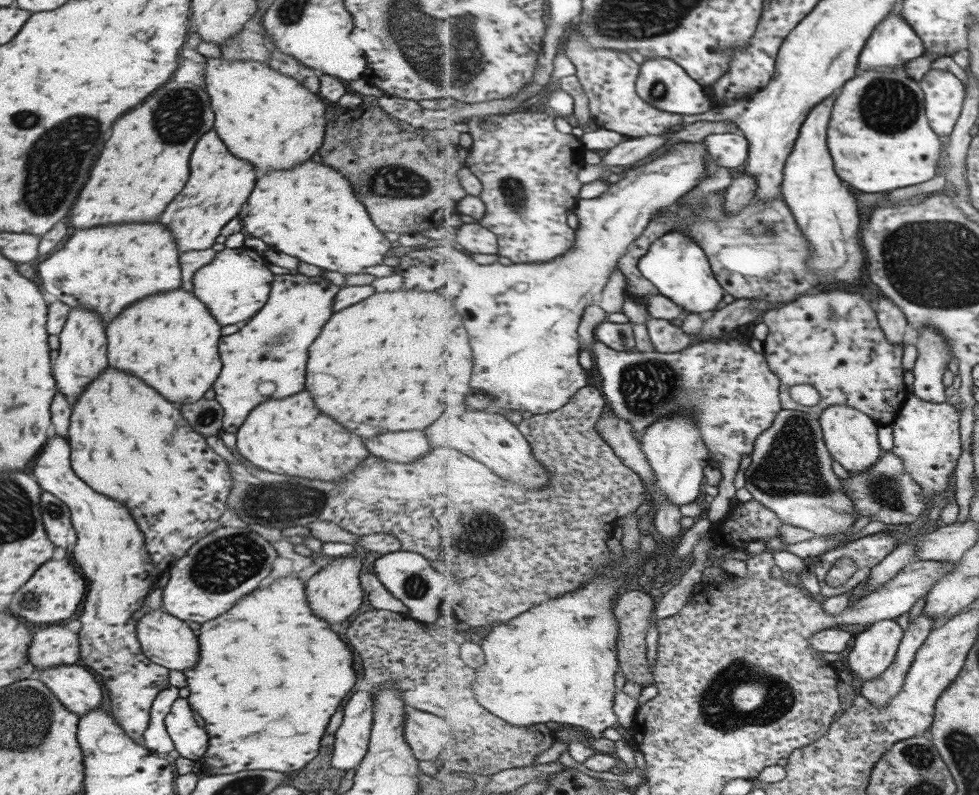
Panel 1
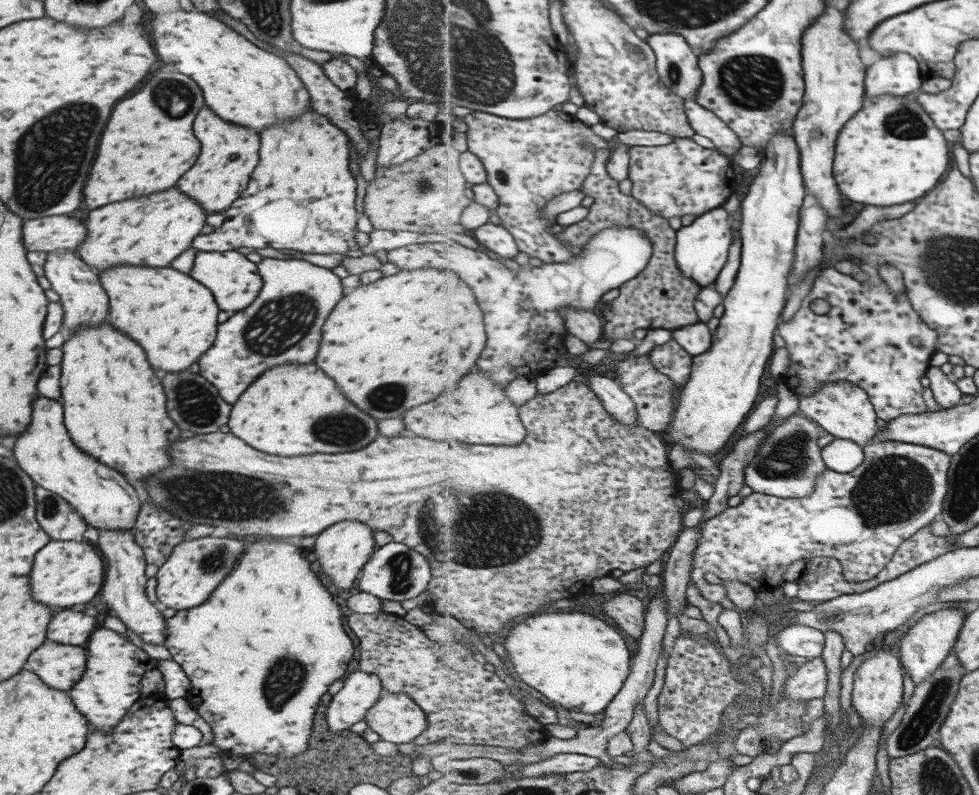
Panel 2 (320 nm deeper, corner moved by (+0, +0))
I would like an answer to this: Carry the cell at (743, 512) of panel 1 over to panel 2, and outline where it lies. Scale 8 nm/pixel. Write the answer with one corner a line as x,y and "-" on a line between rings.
891,440
871,442
863,450
866,460
859,468
847,474
827,468
817,477
817,486
811,496
779,498
752,493
739,505
729,507
715,518
705,521
700,526
702,535
693,555
692,580
700,594
706,600
717,603
728,598
725,587
707,582
705,576
711,572
724,582
738,580
752,586
760,595
767,595
783,584
784,574
794,562
817,557
840,560
845,578
854,583
871,580
885,570
901,542
941,517
950,490
947,480
954,456
930,446

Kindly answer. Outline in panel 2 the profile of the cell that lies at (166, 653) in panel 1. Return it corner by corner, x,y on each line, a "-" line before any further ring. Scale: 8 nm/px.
95,529
97,546
101,554
107,558
107,572
101,585
101,597
105,598
107,612
117,617
132,630
142,642
147,644
163,644
165,640
165,618
161,615
161,607
151,602
145,594
146,562
141,548
134,541
131,530
127,529

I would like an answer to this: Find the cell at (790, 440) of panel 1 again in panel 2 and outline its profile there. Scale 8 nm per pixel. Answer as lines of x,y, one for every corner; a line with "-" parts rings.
795,413
772,431
757,456
747,466
747,486
751,486
755,493
763,492
779,498
811,496
817,486
817,477
828,468
822,457
822,448
817,446
819,438
821,426
803,413

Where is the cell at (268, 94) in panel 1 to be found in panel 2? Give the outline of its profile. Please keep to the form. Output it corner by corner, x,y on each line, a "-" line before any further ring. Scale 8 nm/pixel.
193,8
189,11
177,9
168,13
150,13
149,30
155,54
161,62
173,64
175,70
189,76
201,88
205,106
223,120
241,125
255,131
263,130
265,126
283,120
295,118
309,106
307,89
297,78
296,72
285,62
284,58
273,55
247,41
242,35
221,23
219,19
199,12

